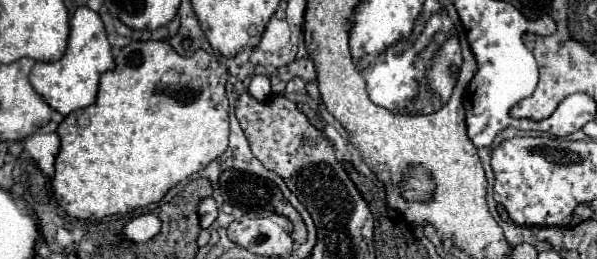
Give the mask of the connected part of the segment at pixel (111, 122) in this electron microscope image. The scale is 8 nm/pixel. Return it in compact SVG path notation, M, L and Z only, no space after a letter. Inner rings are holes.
M133 41L123 47L115 59L115 69L101 75L97 101L67 115L57 129L61 149L57 153L51 185L59 205L77 219L101 219L117 213L131 213L137 207L159 203L171 187L203 171L211 161L227 151L227 79L227 67L203 49L195 51L191 57L183 57L167 41ZM171 69L181 75L179 87L161 85L161 75Z

